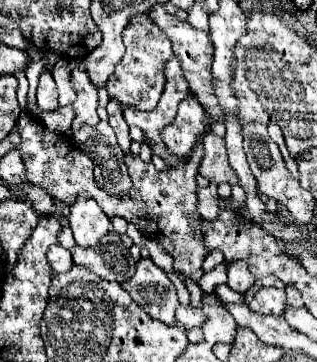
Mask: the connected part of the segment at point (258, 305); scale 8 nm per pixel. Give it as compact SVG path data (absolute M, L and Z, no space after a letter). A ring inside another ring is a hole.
M260 288L254 296L254 300L248 306L250 306L250 310L260 312L260 314L280 316L284 312L284 302L286 302L286 292L284 290Z

